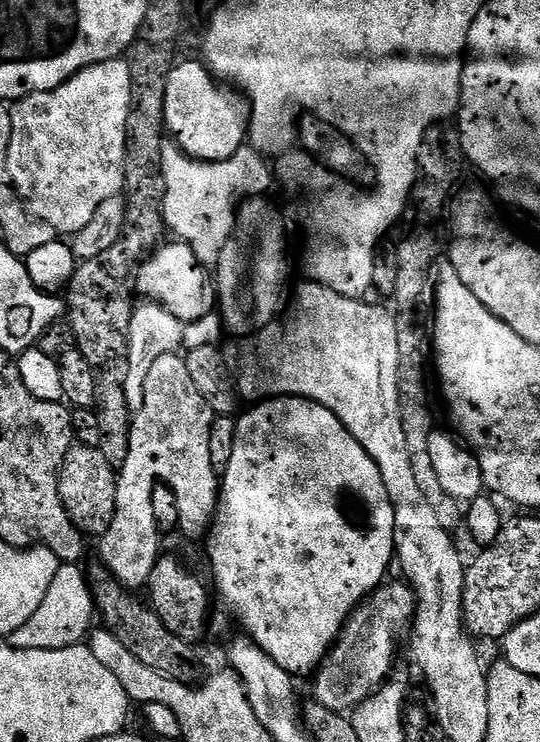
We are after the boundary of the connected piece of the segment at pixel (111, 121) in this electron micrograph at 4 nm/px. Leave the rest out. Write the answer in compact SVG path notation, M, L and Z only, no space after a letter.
M117 58L92 64L62 86L49 92L23 96L11 105L12 133L8 151L8 175L11 187L42 222L50 222L57 233L75 234L94 218L94 210L106 198L124 191L126 162L126 114L130 114L130 66L127 59Z

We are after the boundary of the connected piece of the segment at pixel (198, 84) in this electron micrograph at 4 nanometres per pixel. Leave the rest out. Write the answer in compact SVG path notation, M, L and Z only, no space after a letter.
M181 59L172 67L166 82L164 95L164 127L167 135L185 152L196 160L225 160L245 147L246 131L249 124L249 105L239 91L221 86L217 77L212 75L208 65L196 60Z

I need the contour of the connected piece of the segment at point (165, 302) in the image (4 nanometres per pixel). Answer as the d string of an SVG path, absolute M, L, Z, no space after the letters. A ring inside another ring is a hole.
M172 240L170 244L159 245L137 269L134 288L140 292L145 301L161 304L170 314L180 319L183 325L194 322L198 318L209 315L217 307L218 297L213 277L207 267L198 262L184 241Z

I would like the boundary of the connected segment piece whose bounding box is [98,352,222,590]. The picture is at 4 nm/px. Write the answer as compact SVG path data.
M171 352L158 362L150 374L146 374L146 390L142 398L142 410L138 410L132 418L130 434L130 454L126 454L126 462L118 469L116 478L116 513L110 526L99 537L100 560L103 567L129 590L140 590L147 585L150 570L154 570L156 561L162 555L160 539L162 533L154 522L154 506L152 495L157 484L164 484L174 490L174 498L178 498L180 511L181 533L185 532L192 540L203 541L207 537L212 520L216 517L216 502L220 499L221 477L210 462L210 430L214 413L212 408L202 398L202 394L194 386L190 378L190 370L186 370L186 359L183 355Z

